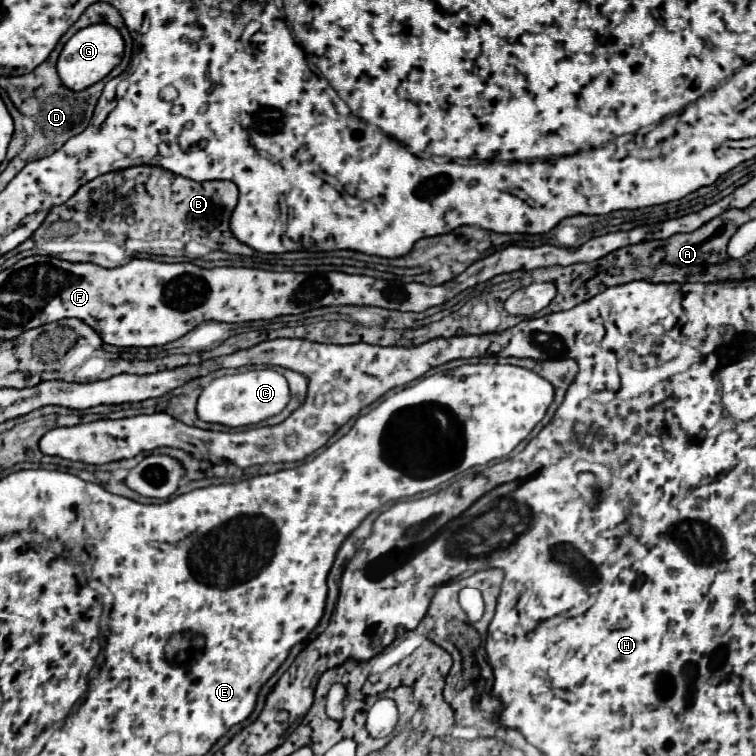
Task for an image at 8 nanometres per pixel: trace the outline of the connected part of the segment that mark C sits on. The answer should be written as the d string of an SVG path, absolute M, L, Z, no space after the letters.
M260 368L260 370L248 370L232 376L214 378L202 390L198 398L196 414L204 422L216 422L230 428L238 428L238 426L250 426L250 424L262 422L282 412L288 400L290 400L290 390L288 390L286 378L272 368Z

